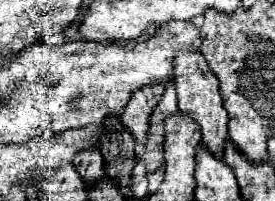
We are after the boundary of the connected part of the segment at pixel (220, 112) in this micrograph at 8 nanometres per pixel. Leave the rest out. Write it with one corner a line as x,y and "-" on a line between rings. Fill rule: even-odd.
196,50
186,52
184,56
174,58
174,86
178,92
178,108
190,114
202,130
202,142
208,146
208,150
220,158
222,148
224,148
224,138
228,138
228,114
222,106
222,98
218,92
218,82
216,74
210,72
208,64
204,62
204,56

